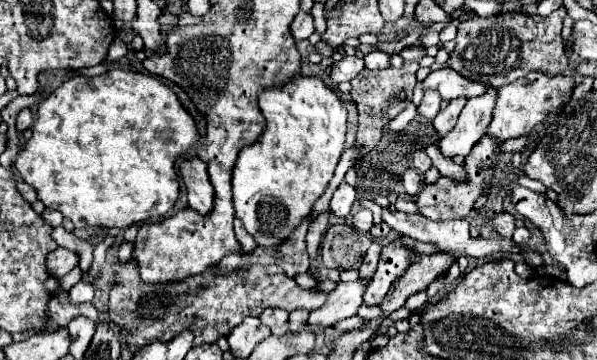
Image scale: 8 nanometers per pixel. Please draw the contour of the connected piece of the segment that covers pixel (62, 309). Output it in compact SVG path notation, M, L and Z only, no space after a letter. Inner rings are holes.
M58 290L52 300L50 300L50 306L48 306L48 314L50 314L50 320L56 322L58 326L66 328L68 322L74 318L74 316L86 316L94 322L98 322L98 310L88 302L88 304L72 304L70 298L68 298L68 292L64 290Z

